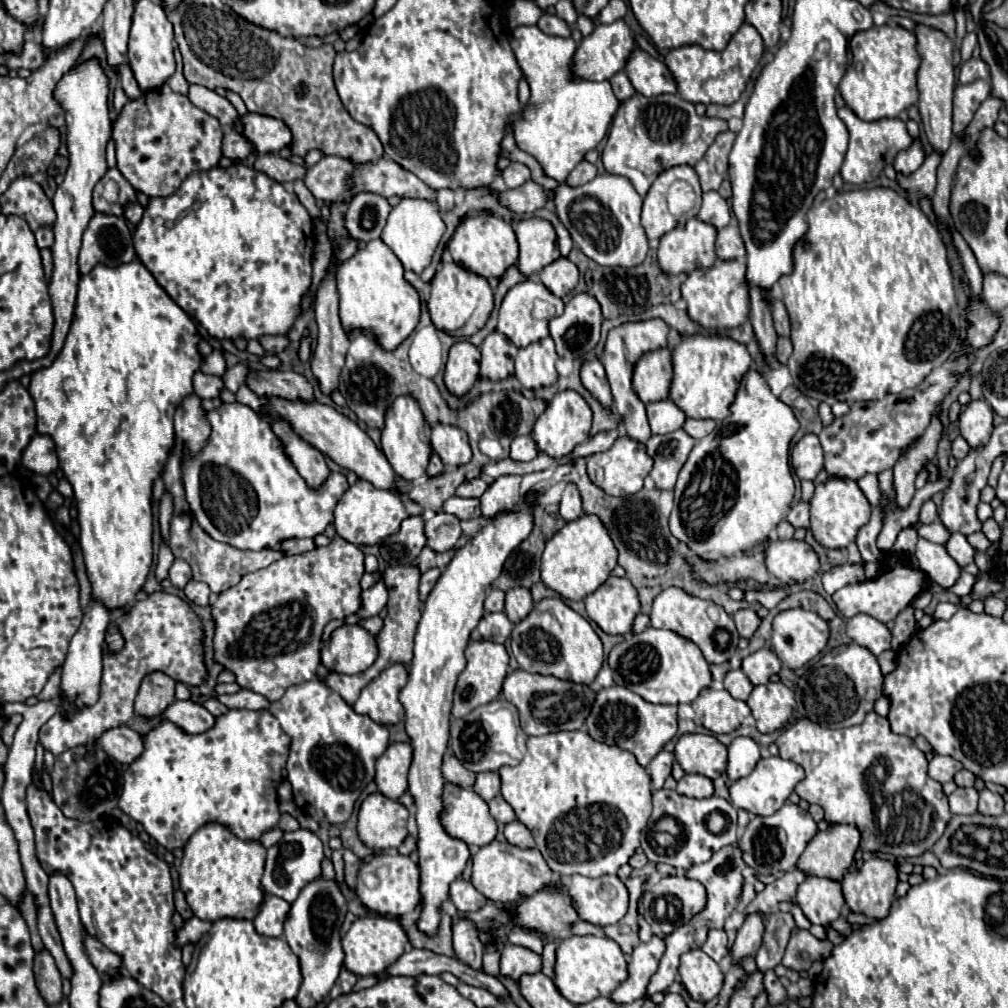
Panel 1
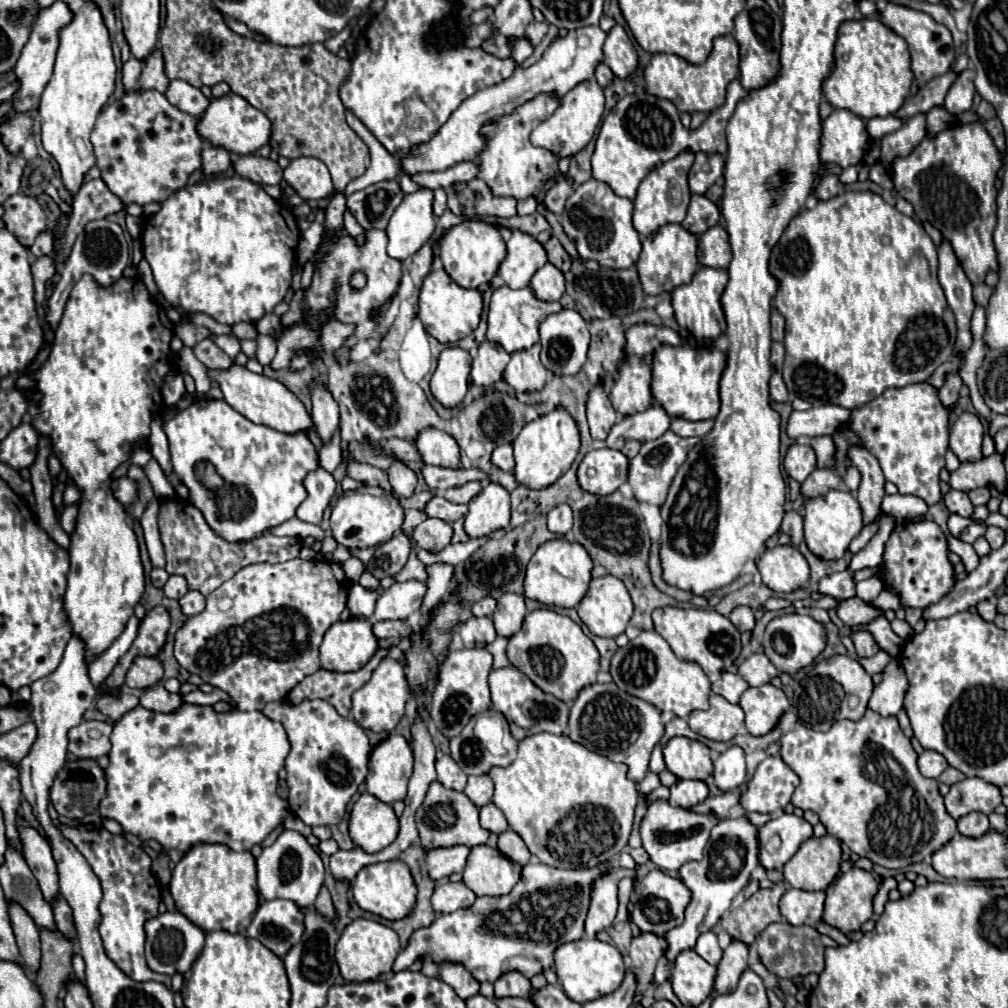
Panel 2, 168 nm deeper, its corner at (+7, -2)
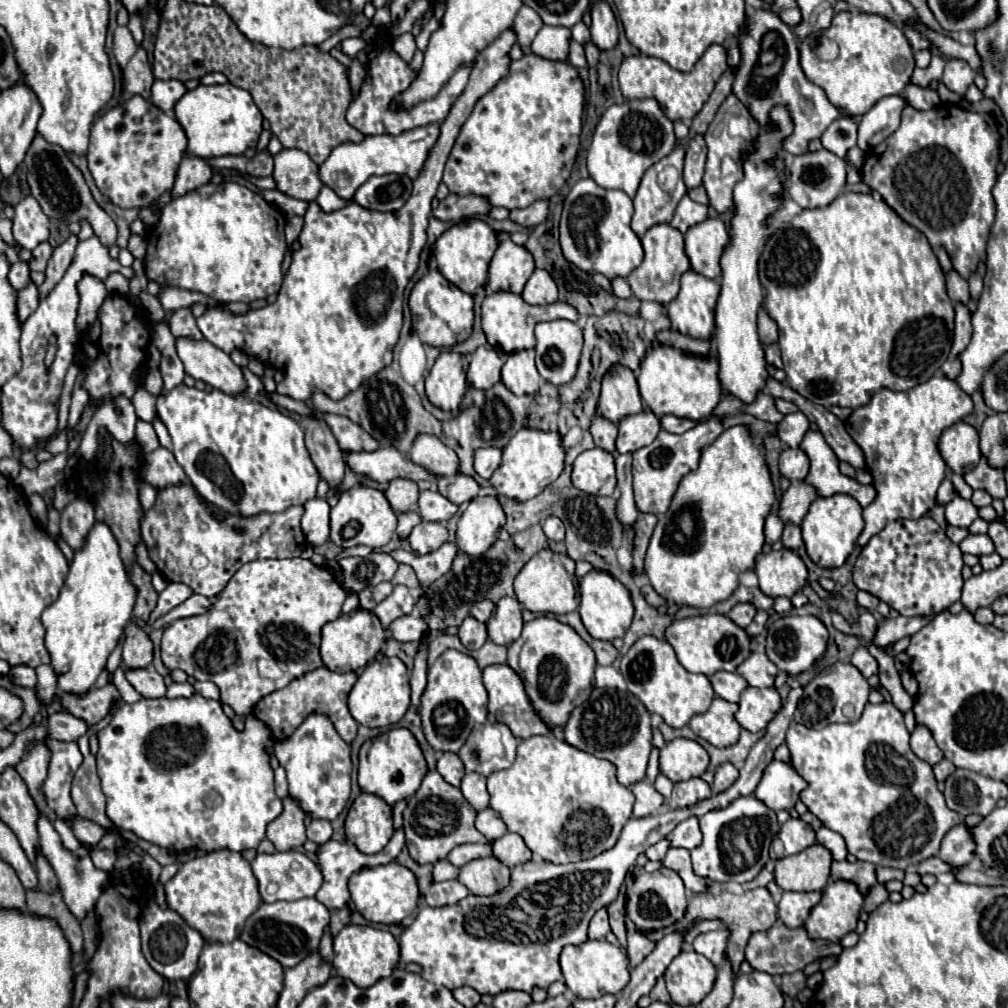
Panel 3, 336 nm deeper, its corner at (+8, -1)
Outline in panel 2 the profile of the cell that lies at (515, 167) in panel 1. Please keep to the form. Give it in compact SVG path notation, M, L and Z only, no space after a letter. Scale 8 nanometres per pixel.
M542 94L532 102L520 106L514 114L504 116L498 124L486 124L482 128L482 132L488 136L488 144L484 152L478 154L480 178L492 188L496 196L514 196L518 200L528 198L536 194L542 184L546 184L546 180L558 170L558 160L548 150L532 146L528 140L532 128L544 118L548 118L556 110L558 102L560 100L550 94Z

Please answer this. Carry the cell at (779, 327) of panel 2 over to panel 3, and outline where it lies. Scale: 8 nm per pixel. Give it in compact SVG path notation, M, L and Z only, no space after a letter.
M761 309L759 315L757 315L757 329L759 329L759 339L761 339L761 343L763 343L765 347L777 341L777 325L775 325L775 321L765 313L765 309Z

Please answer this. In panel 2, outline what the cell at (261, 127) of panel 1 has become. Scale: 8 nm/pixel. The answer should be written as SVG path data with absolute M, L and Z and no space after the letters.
M230 92L228 96L210 100L210 106L206 108L204 116L198 122L198 134L202 138L210 140L214 146L224 146L238 156L244 156L244 154L254 154L258 148L262 148L270 142L272 124L260 110L252 108L238 94Z

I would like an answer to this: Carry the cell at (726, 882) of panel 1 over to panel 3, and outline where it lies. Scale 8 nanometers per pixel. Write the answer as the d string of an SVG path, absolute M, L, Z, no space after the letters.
M755 795L733 799L727 807L707 811L699 817L703 831L703 841L695 851L691 851L693 869L697 875L709 877L713 881L751 881L769 861L769 847L781 825L777 813L771 811L765 803L759 803Z

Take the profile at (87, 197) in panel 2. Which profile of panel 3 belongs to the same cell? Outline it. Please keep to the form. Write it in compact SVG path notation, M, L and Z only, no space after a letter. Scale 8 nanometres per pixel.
M71 235L65 243L55 247L53 257L51 257L51 261L47 265L47 271L45 271L45 281L37 287L39 299L45 299L53 291L55 283L59 283L59 279L63 279L67 267L71 265L73 255L75 255L75 247L77 247L77 237L75 235Z

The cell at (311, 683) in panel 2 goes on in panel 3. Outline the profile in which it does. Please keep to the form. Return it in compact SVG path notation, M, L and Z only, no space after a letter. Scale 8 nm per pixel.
M319 667L319 669L311 671L311 673L305 673L299 679L293 679L287 687L279 689L279 691L273 691L271 695L265 695L253 707L253 715L267 725L267 729L271 731L273 741L281 741L281 739L291 737L293 731L305 721L305 717L309 717L311 713L321 713L321 715L331 719L331 723L337 729L339 737L347 745L351 745L351 741L357 735L359 723L355 723L353 715L349 713L347 695L349 695L355 681L357 681L355 673L337 673L337 671L331 671L327 667Z

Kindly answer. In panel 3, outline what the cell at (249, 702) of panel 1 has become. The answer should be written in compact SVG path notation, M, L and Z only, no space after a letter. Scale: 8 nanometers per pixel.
M171 683L169 687L167 687L167 697L169 699L175 699L175 697L191 697L195 693L195 689L193 689L193 685L189 685L189 683Z

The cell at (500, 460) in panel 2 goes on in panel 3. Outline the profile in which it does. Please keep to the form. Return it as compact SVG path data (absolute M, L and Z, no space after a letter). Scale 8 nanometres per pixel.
M487 447L487 449L477 449L475 451L473 467L483 479L489 479L499 465L501 465L501 449Z

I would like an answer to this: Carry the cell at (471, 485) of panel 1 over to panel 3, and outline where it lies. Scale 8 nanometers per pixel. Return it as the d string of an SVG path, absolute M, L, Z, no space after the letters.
M455 473L451 477L441 477L437 481L437 491L447 497L451 503L461 505L465 501L471 501L473 497L479 495L479 485L475 483L473 477L463 475L463 473Z

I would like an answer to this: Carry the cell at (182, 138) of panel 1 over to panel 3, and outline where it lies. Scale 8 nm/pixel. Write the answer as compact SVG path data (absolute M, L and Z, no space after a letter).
M135 95L93 123L87 161L95 185L111 203L123 209L141 209L173 187L185 149L187 137L175 117Z

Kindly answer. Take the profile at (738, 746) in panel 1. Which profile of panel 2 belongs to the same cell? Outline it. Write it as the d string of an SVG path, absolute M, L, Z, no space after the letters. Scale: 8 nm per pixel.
M732 746L714 758L714 782L722 792L734 792L746 782L746 760L740 746Z

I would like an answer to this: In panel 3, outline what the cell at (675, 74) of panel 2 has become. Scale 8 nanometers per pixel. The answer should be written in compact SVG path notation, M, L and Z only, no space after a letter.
M711 45L703 53L703 59L699 59L695 63L691 73L675 71L661 59L653 59L647 55L633 55L633 57L623 59L623 63L619 67L619 87L627 101L651 97L659 103L659 107L663 107L663 113L671 121L677 121L677 119L691 121L701 111L703 103L711 95L717 79L721 77L721 73L725 69L727 69L727 53L725 53L723 45Z

